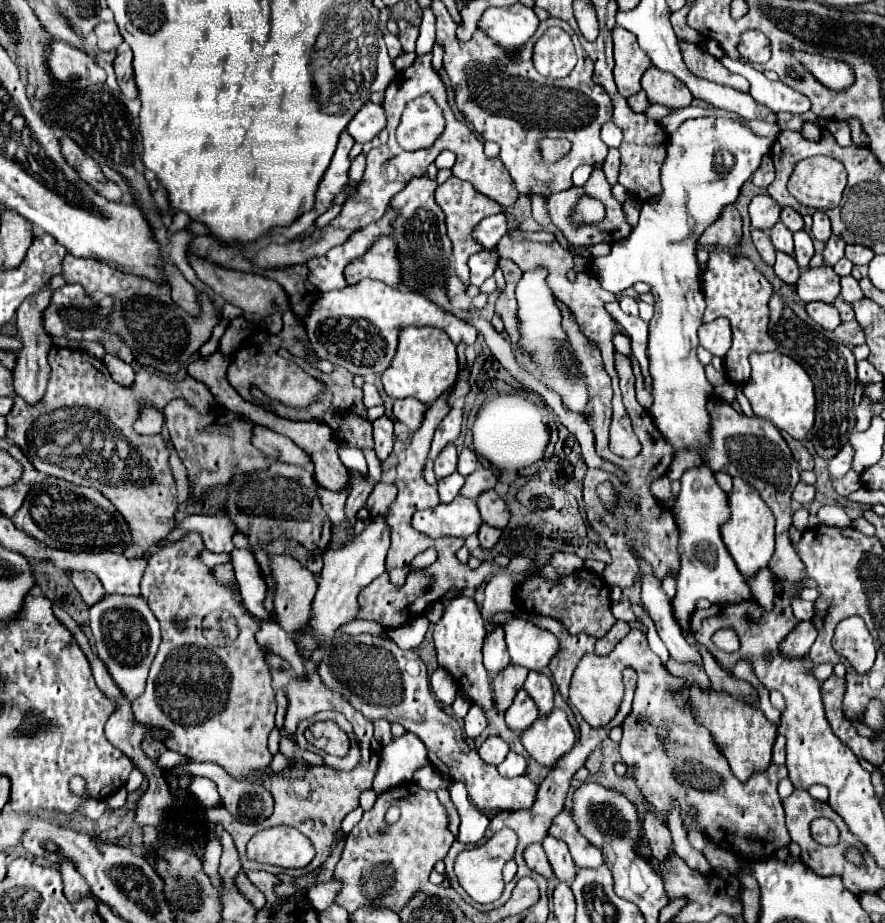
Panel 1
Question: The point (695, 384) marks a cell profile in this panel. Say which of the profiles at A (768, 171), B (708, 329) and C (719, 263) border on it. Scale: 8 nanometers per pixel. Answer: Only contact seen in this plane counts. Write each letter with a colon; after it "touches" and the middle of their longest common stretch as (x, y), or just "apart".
A: touches (759, 165)
B: touches (697, 334)
C: touches (703, 296)

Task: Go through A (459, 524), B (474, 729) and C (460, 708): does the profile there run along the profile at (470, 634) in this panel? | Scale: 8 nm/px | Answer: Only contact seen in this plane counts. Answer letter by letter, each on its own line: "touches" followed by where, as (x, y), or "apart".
A: apart
B: touches (480, 706)
C: touches (464, 696)

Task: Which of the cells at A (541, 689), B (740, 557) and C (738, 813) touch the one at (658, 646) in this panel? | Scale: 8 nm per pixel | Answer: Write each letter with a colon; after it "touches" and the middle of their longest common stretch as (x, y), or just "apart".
A: apart
B: apart
C: touches (652, 650)

